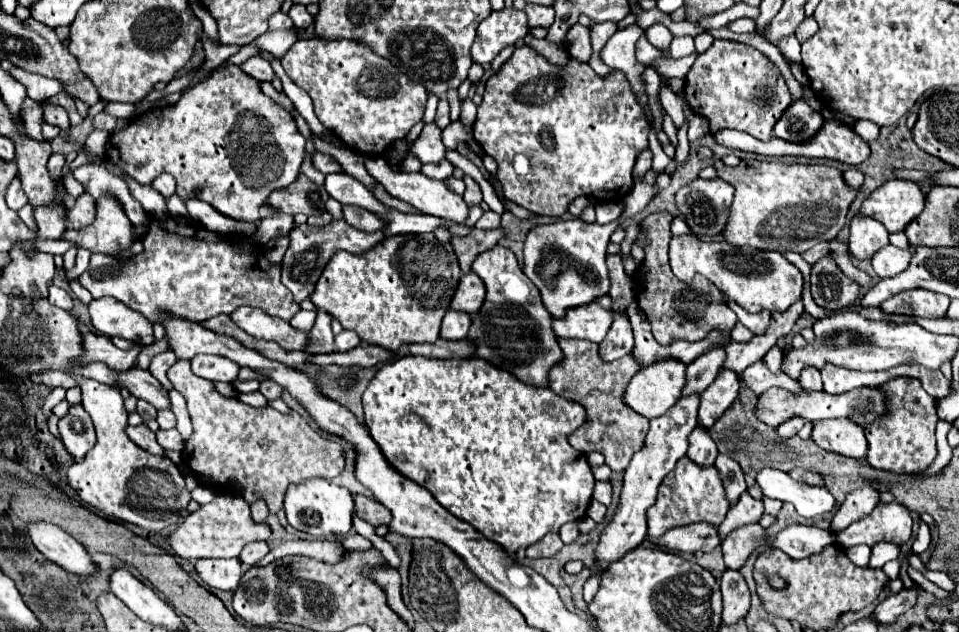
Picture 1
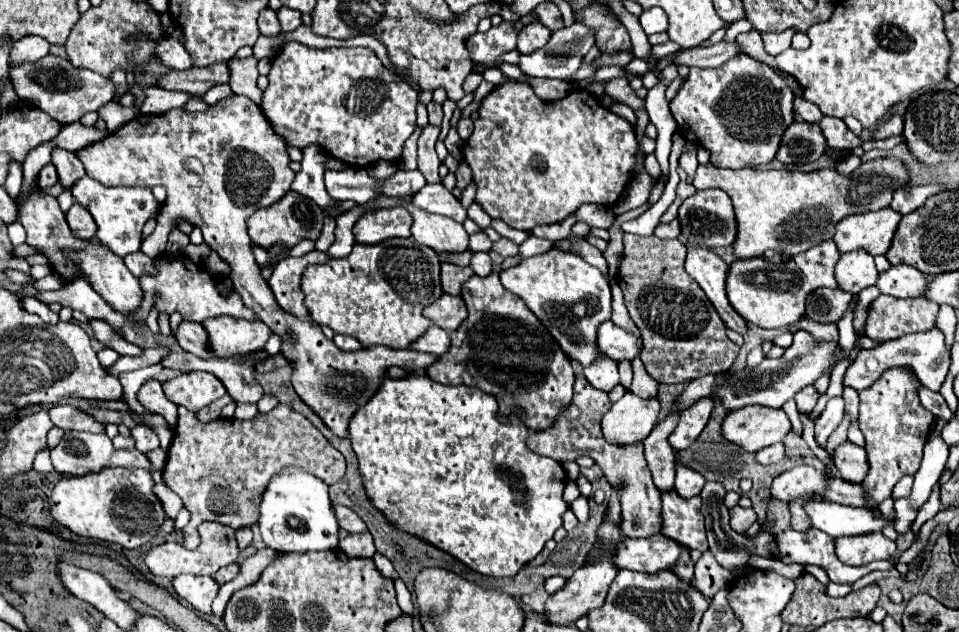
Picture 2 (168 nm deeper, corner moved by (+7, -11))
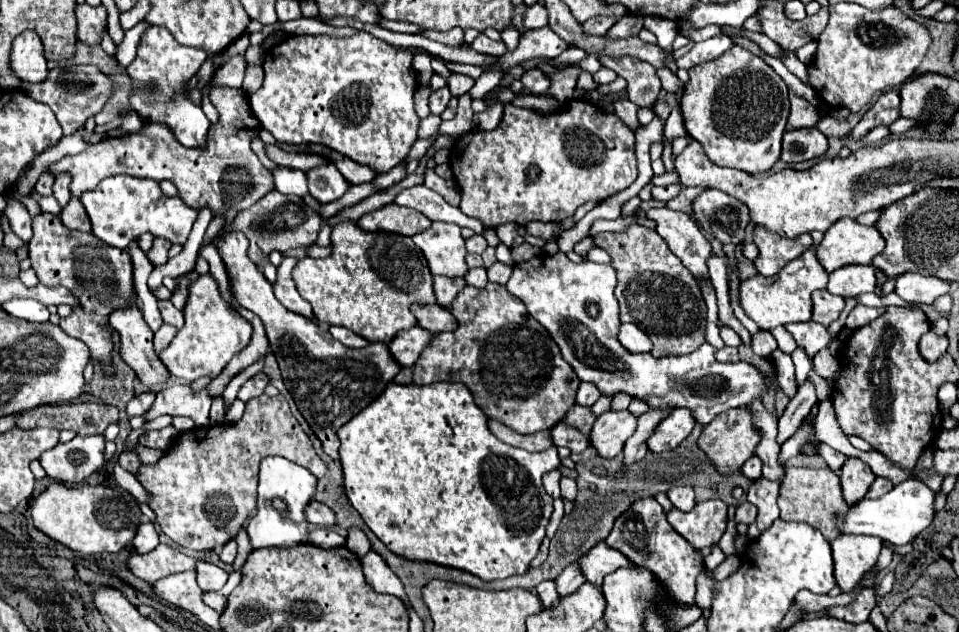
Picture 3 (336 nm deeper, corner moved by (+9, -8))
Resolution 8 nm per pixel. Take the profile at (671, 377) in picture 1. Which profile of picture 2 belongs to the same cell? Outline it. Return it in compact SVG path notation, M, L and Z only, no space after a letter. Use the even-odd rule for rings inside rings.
M626 392L602 418L604 438L612 444L632 444L648 438L660 414L658 398L640 398Z

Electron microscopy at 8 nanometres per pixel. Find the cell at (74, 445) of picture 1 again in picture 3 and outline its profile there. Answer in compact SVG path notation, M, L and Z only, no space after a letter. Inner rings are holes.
M78 435L68 443L58 443L38 461L50 479L62 481L68 487L82 483L104 463L104 437Z

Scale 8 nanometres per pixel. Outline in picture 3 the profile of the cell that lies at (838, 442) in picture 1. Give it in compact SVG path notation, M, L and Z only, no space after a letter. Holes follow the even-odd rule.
M848 459L840 471L840 483L844 491L844 501L848 505L854 505L866 497L866 491L870 489L870 483L874 483L876 475L870 471L866 463L860 459Z

